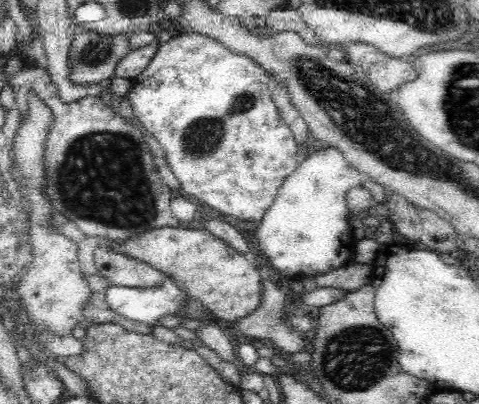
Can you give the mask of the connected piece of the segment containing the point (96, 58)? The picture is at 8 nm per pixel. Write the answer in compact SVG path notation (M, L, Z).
M78 27L67 58L70 68L68 79L76 86L82 84L84 87L89 86L89 84L99 85L104 80L109 81L111 77L115 76L116 64L133 50L130 43L128 43L128 38L131 35L128 33L112 36L106 35L106 33L94 32L92 29L86 29L85 27Z

